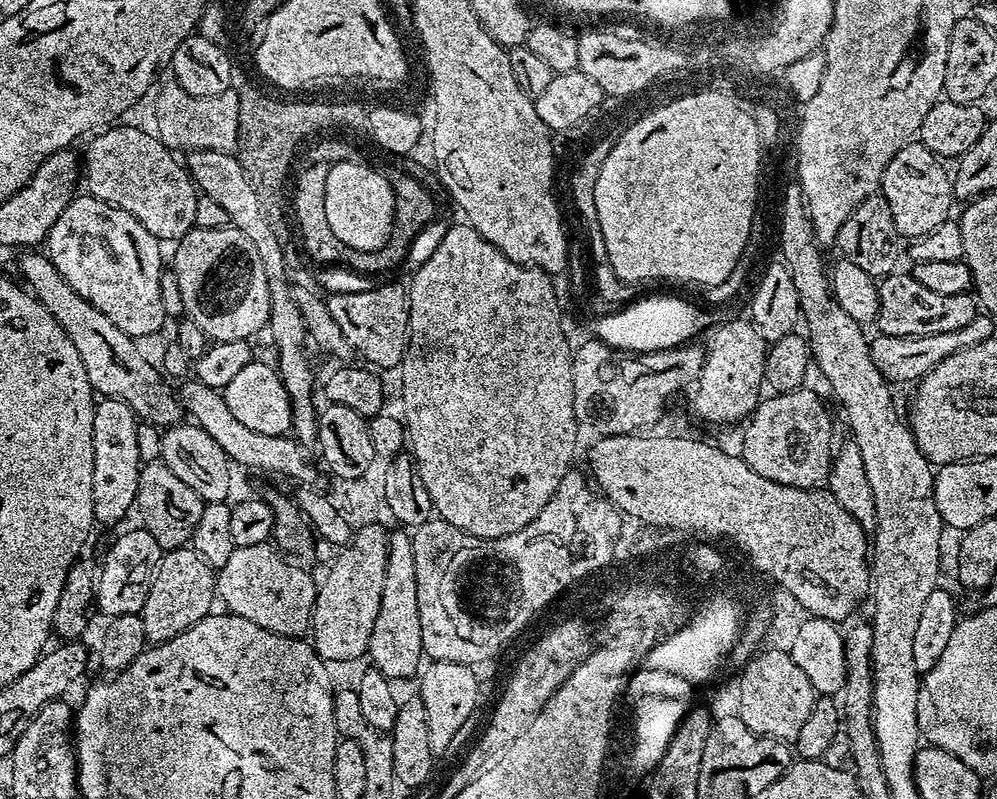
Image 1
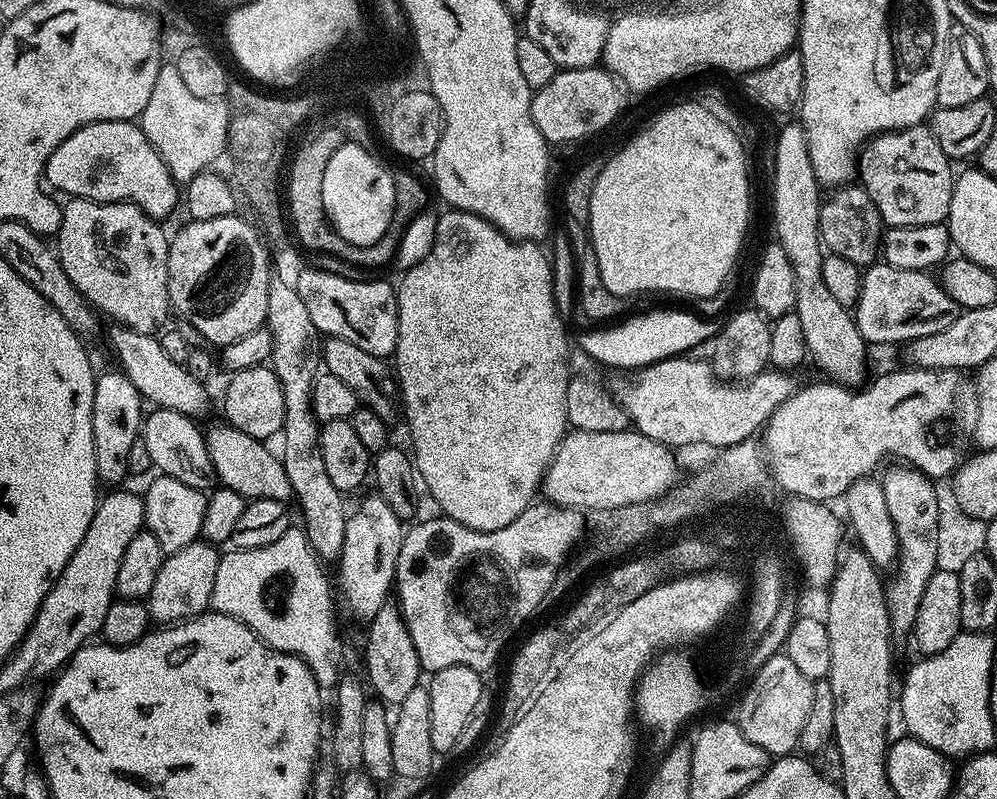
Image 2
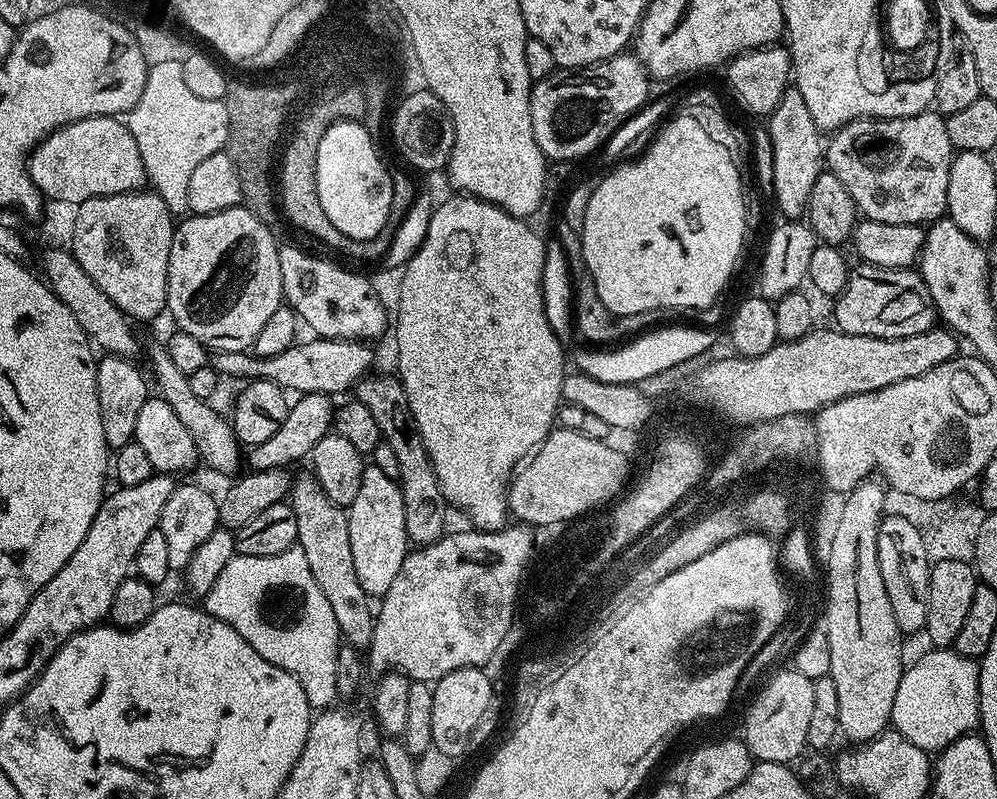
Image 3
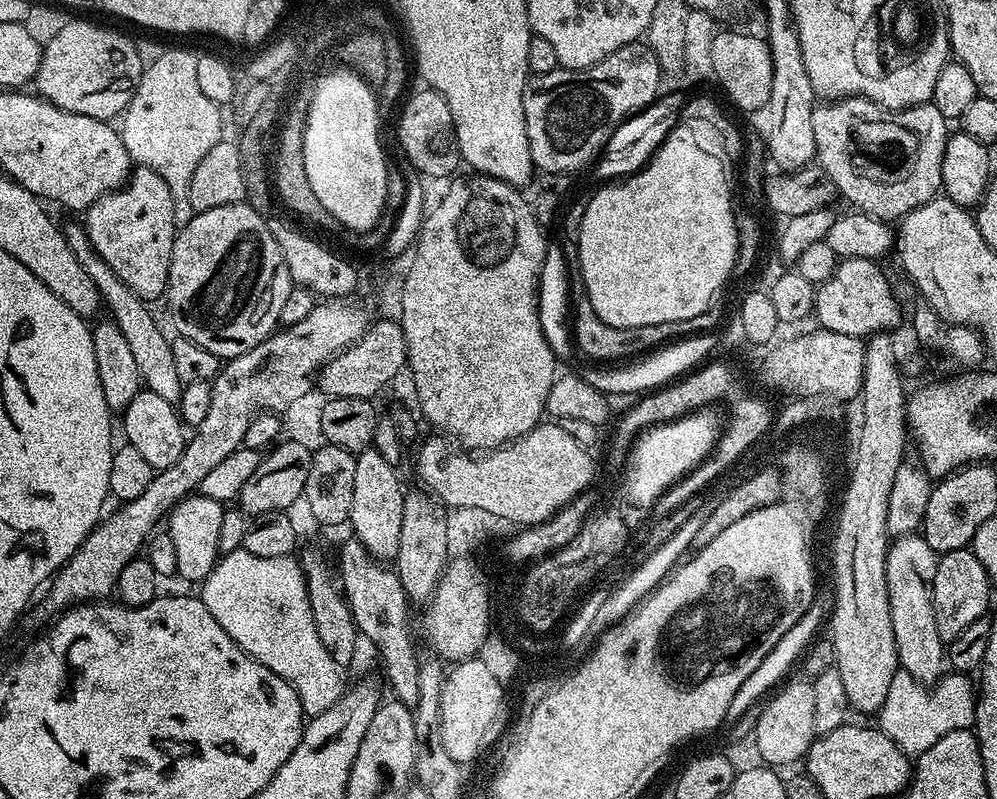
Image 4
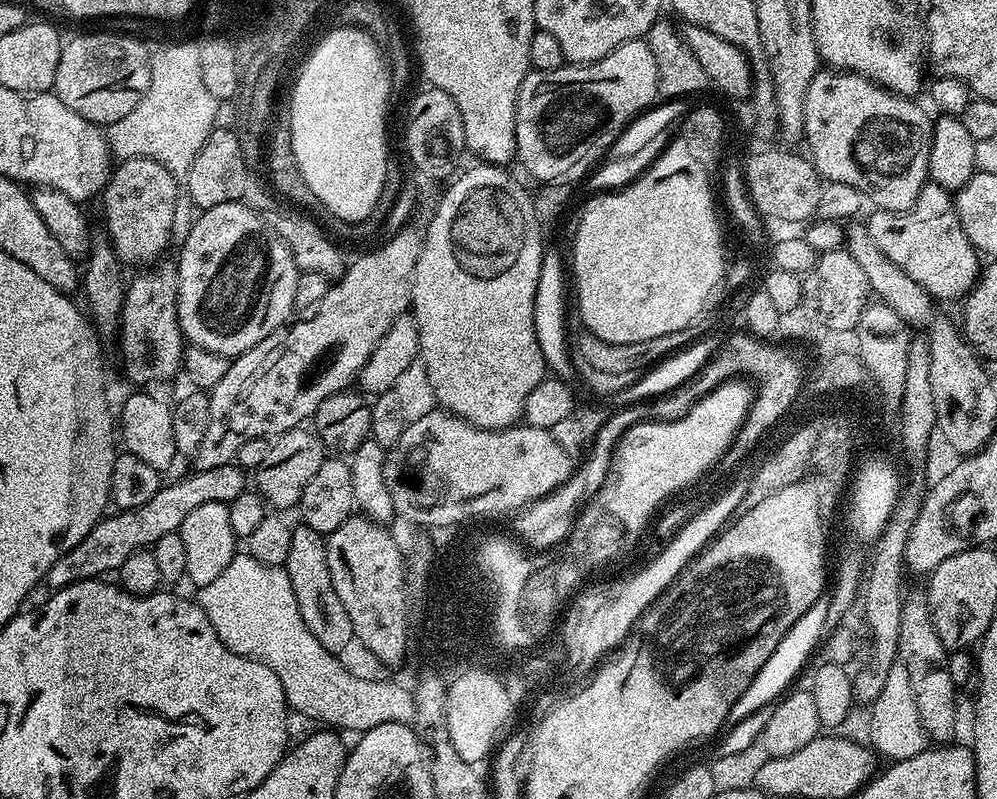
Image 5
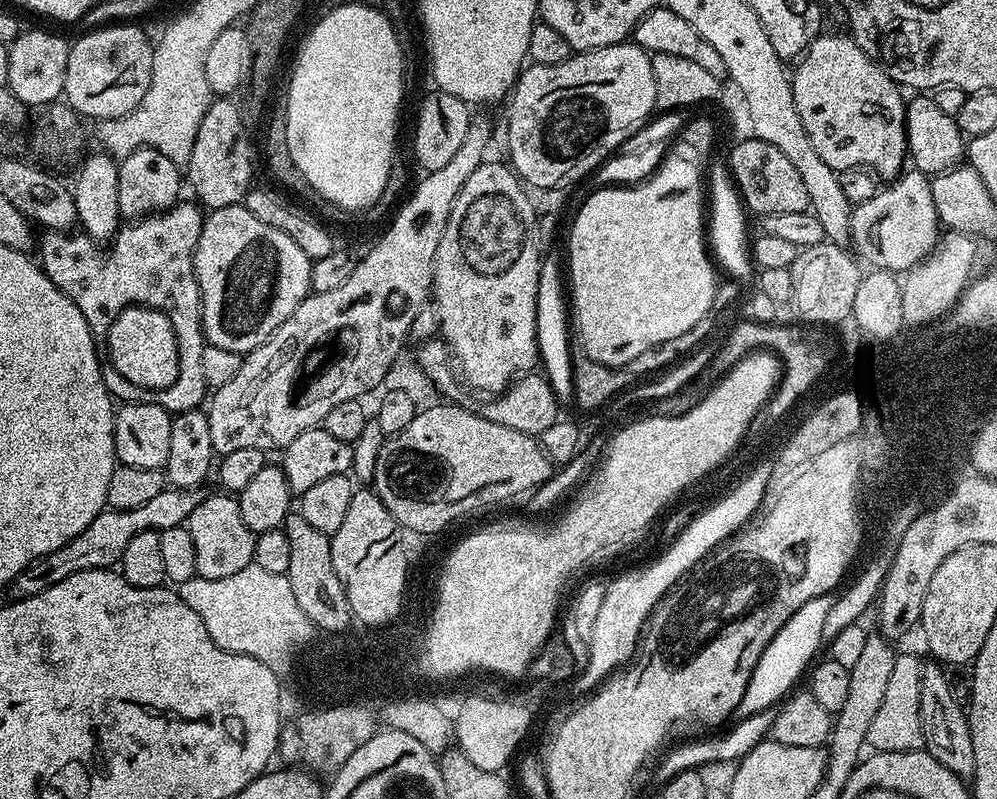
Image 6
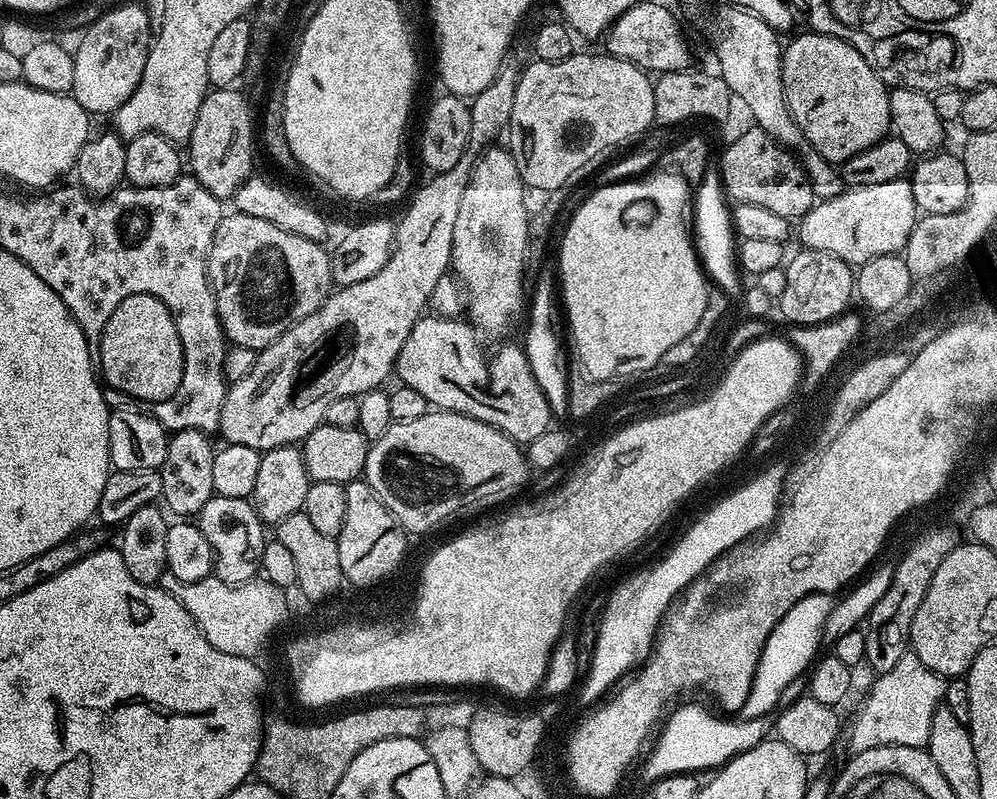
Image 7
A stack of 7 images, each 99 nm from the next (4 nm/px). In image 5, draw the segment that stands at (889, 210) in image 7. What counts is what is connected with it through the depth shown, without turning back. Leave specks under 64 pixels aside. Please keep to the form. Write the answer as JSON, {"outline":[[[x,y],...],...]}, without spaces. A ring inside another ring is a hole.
{"outline":[[[929,182],[924,184],[914,206],[910,206],[906,211],[876,210],[873,213],[872,217],[867,217],[866,223],[870,238],[878,245],[878,250],[882,250],[882,254],[886,254],[886,258],[890,258],[890,262],[894,262],[894,266],[898,266],[898,270],[906,270],[906,274],[910,274],[910,278],[914,278],[914,282],[918,282],[931,297],[940,302],[958,298],[960,300],[975,287],[980,273],[980,265],[978,266],[980,256],[960,224],[951,193],[937,184]]]}

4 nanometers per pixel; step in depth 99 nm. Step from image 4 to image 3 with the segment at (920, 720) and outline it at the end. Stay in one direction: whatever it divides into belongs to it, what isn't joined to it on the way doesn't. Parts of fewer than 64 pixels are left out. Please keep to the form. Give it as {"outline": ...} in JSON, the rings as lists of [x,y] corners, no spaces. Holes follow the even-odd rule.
{"outline":[[[933,647],[932,652],[928,652],[925,656],[920,656],[916,661],[909,663],[905,667],[902,674],[902,682],[898,682],[898,694],[894,694],[894,710],[892,711],[891,727],[895,731],[901,732],[910,742],[914,742],[914,746],[918,746],[923,752],[929,754],[939,753],[940,749],[950,746],[950,742],[954,742],[958,738],[967,736],[977,731],[980,722],[980,666],[979,663],[970,658],[966,658],[962,654],[956,652],[955,647],[951,648],[938,648]]]}

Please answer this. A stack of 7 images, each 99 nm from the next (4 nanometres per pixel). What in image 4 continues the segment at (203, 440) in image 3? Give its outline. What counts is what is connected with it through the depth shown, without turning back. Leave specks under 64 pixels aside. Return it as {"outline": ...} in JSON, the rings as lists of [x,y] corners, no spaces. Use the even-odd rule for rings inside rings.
{"outline":[[[76,222],[66,226],[64,224],[62,231],[83,271],[94,281],[106,312],[108,308],[107,315],[118,326],[118,330],[122,330],[122,338],[126,338],[126,343],[134,354],[134,363],[138,365],[138,374],[143,387],[149,392],[158,394],[158,398],[166,398],[166,402],[175,405],[179,401],[182,385],[174,367],[174,350],[171,339],[167,335],[164,337],[159,322],[152,317],[152,312],[148,309],[151,307],[136,296],[134,290],[130,290],[121,279],[118,279],[110,266],[101,262],[101,256],[90,246],[88,235],[81,223]]]}

